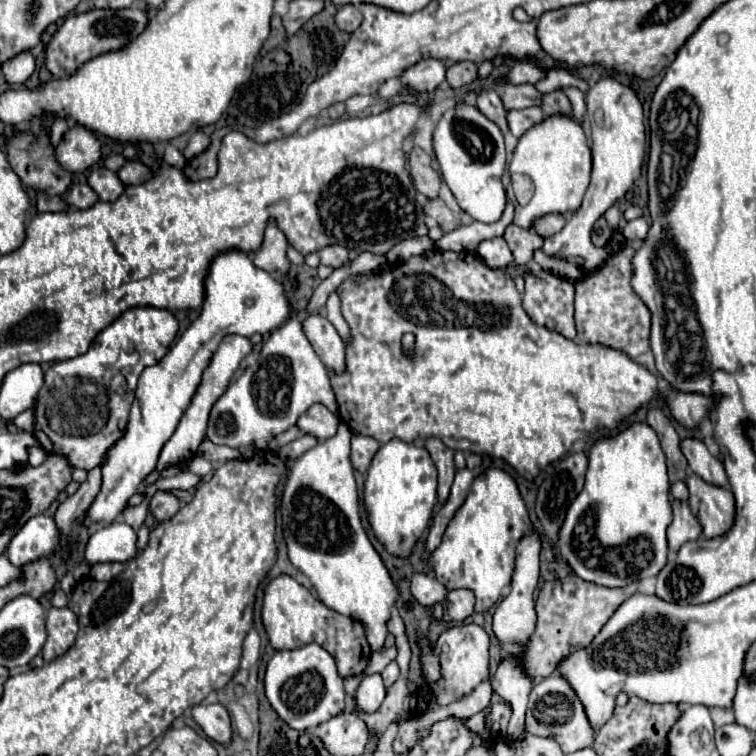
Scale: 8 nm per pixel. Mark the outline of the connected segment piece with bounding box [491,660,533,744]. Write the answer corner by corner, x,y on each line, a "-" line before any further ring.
507,660
499,664
491,686
513,708
513,716
507,730
507,740
513,744
525,730
525,708
527,708
527,698
533,684
523,674
517,660

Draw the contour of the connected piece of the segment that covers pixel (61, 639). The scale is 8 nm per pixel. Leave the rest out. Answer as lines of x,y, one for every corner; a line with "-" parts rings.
51,608
47,614
47,642
43,646
45,662
69,650
77,636
77,616
69,608

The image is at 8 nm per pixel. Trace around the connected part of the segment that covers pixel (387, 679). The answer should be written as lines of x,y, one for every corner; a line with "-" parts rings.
391,662
385,670
383,670
383,682
385,682
385,688
389,688
389,686
393,686
395,682
397,682
397,678
399,678
399,666
397,666
397,662

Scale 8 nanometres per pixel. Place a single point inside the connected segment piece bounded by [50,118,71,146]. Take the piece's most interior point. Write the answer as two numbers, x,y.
60,126

